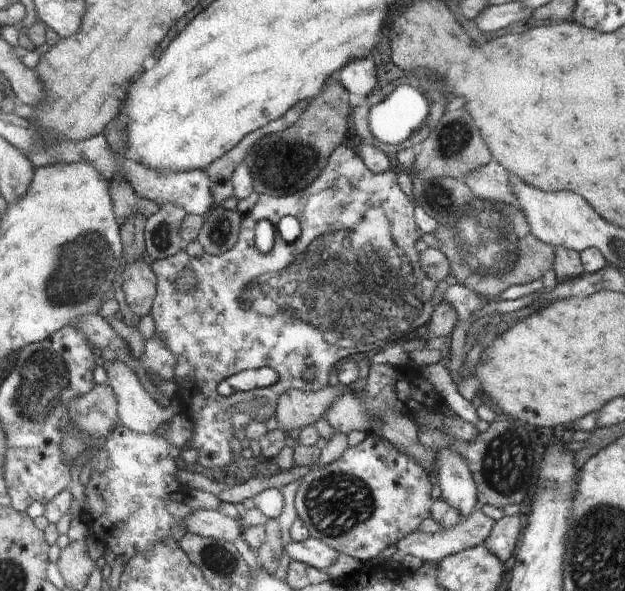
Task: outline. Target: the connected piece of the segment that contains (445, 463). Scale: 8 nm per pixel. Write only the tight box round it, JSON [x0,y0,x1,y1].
[436,448,477,518]

